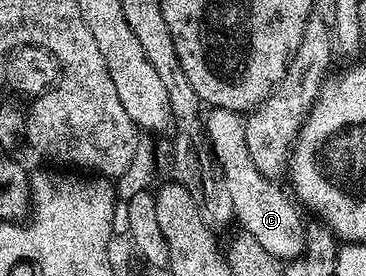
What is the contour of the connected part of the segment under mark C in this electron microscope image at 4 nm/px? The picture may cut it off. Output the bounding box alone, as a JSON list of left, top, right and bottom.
[203,108,306,260]

